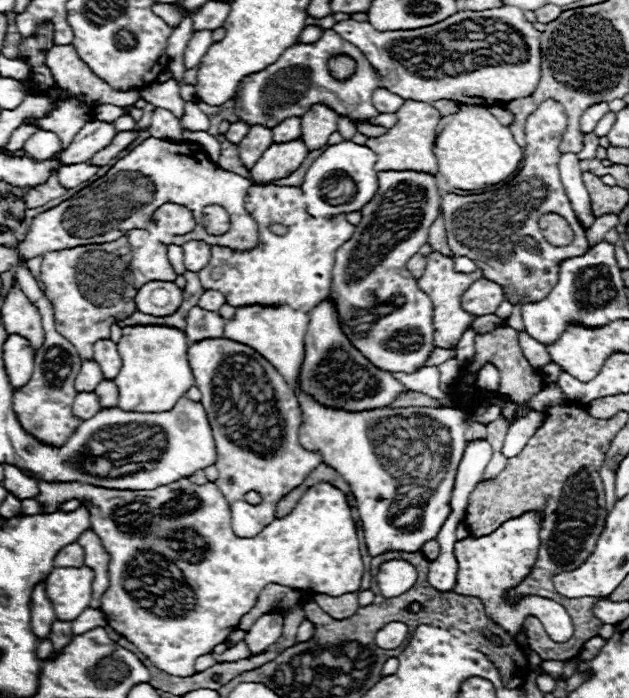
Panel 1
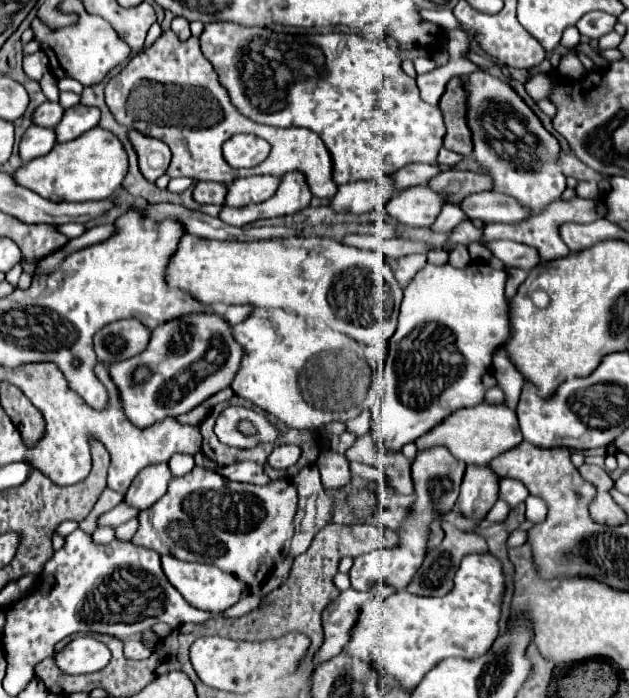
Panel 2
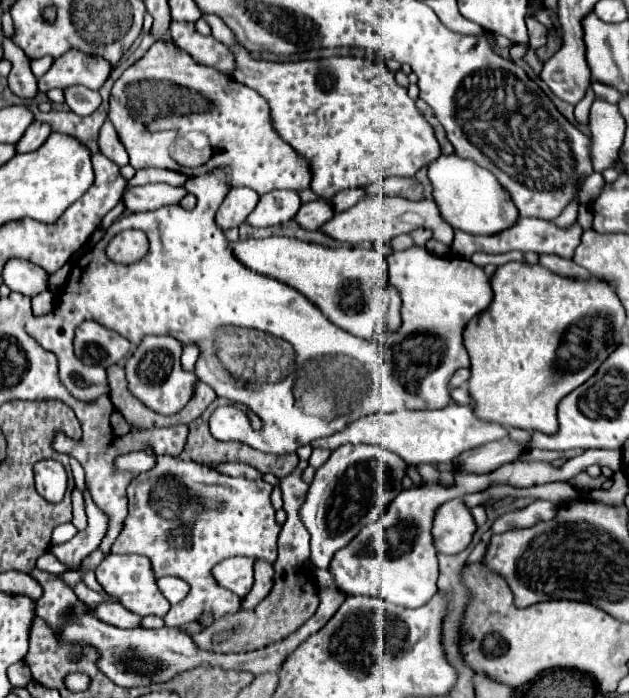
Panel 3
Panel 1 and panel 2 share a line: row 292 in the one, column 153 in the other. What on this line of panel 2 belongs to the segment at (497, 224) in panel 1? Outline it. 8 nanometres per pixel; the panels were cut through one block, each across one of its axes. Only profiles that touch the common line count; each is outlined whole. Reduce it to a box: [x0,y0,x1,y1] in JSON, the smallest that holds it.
[134,466,298,590]

